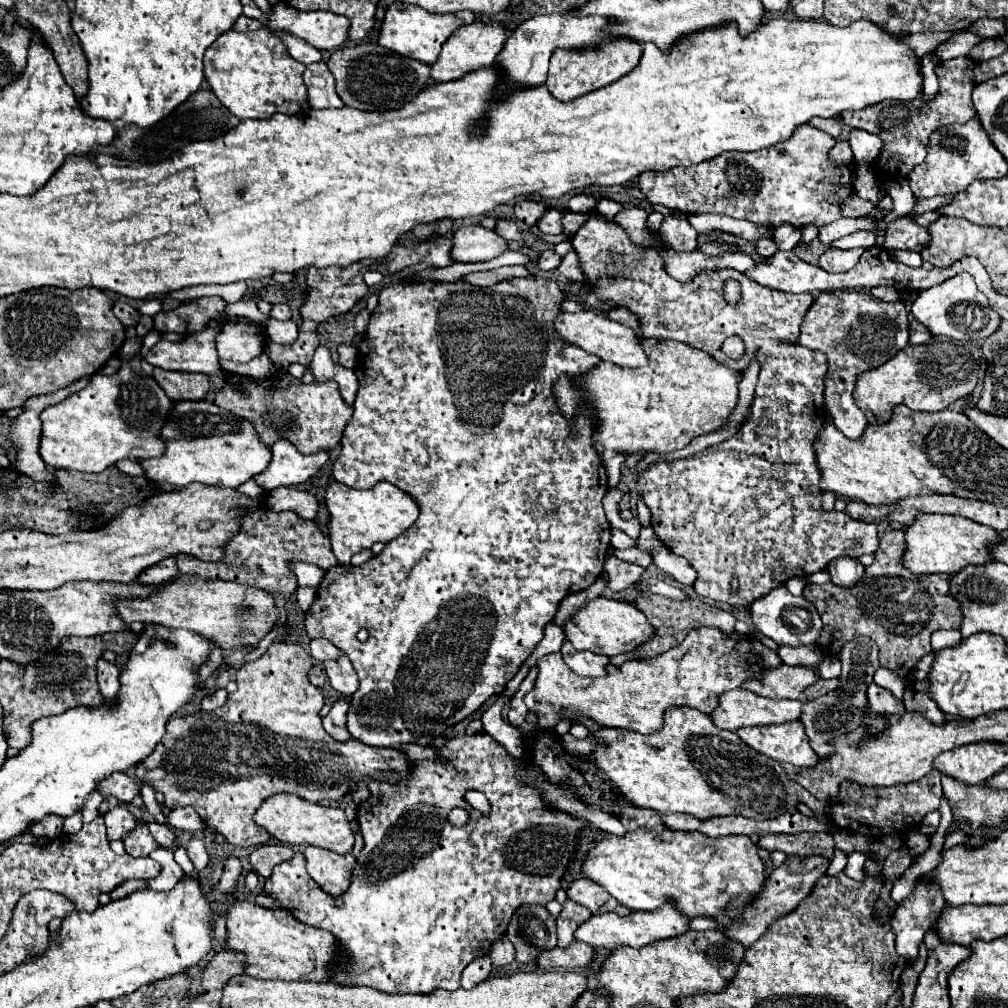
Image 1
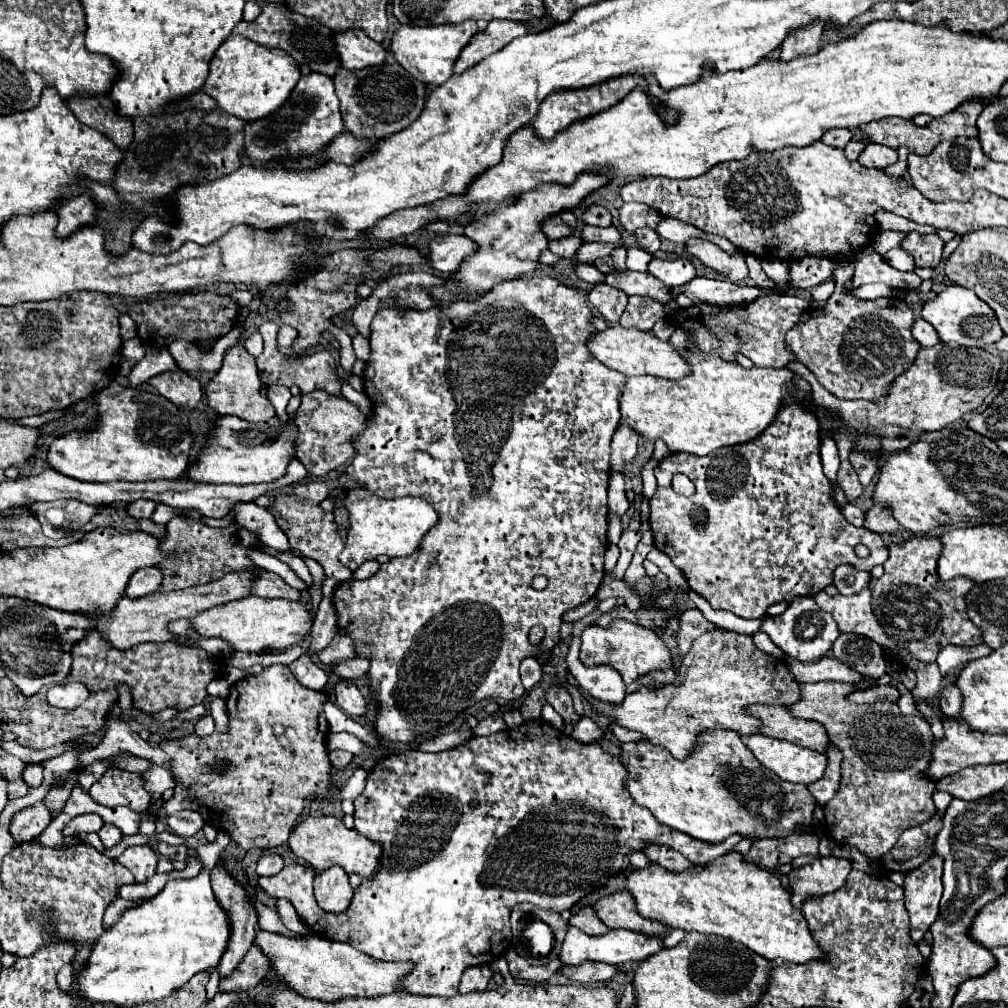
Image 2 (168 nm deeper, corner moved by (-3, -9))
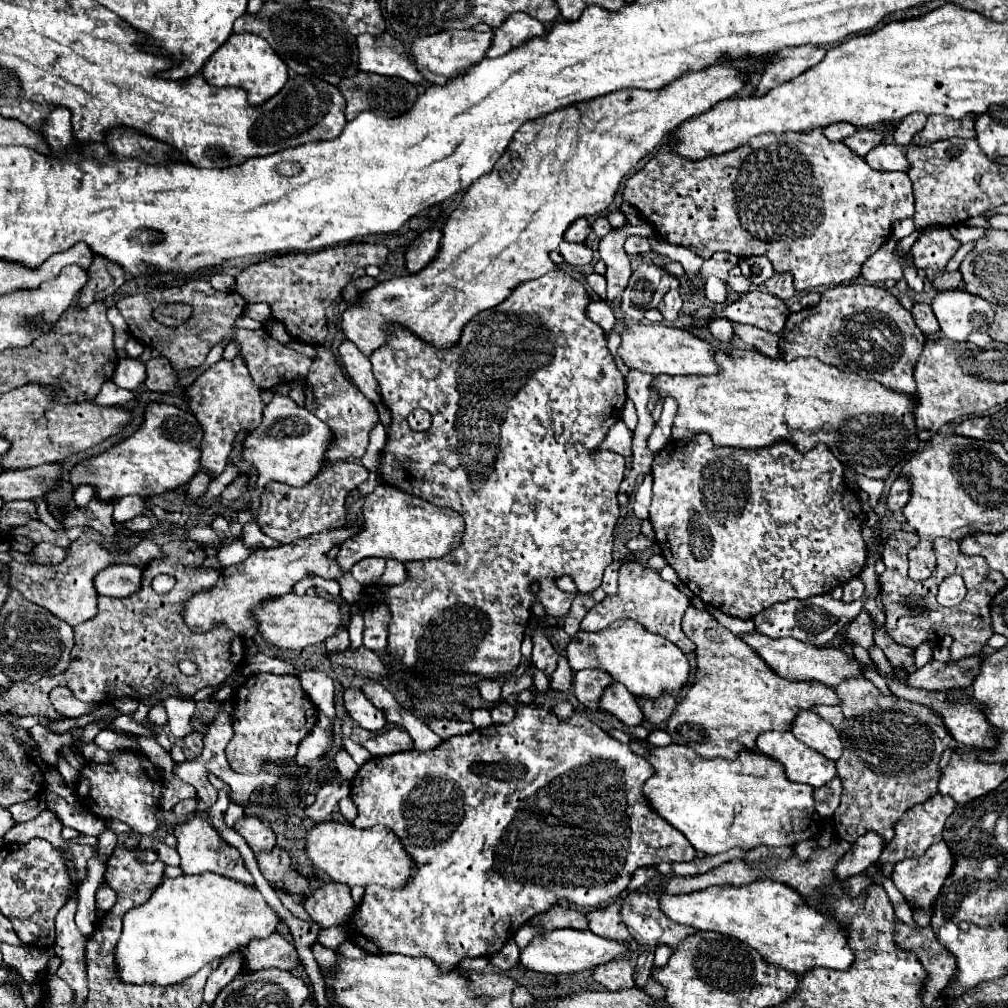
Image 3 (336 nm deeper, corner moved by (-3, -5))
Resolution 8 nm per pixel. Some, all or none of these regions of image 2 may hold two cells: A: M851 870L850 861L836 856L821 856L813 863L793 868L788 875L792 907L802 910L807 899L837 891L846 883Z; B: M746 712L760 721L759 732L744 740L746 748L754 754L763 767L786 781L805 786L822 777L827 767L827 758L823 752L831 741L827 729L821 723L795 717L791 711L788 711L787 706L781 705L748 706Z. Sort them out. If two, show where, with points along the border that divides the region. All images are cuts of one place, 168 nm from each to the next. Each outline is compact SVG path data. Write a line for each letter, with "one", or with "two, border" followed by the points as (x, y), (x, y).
A: one
B: two, border (758, 733), (773, 738), (785, 739), (822, 752)

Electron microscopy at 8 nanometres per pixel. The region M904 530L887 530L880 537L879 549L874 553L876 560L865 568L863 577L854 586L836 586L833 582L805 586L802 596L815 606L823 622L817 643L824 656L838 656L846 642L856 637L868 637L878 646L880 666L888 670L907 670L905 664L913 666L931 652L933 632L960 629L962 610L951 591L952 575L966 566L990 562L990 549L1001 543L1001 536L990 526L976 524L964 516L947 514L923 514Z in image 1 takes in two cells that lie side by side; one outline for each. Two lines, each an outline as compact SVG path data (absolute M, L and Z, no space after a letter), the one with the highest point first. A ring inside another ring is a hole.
M923 514L904 529L906 550L902 561L910 572L917 575L958 574L966 566L980 565L992 559L990 549L1001 543L995 529L958 515Z
M887 530L880 537L879 549L875 551L874 561L864 570L863 577L854 586L836 586L833 582L824 584L807 584L802 596L815 606L823 622L823 629L817 643L825 656L838 656L843 645L856 637L868 637L878 646L880 666L888 670L907 670L905 664L913 666L917 660L931 652L931 635L936 630L957 630L962 624L961 605L951 591L952 575L917 575L910 572L902 561L906 550L905 532L903 530Z

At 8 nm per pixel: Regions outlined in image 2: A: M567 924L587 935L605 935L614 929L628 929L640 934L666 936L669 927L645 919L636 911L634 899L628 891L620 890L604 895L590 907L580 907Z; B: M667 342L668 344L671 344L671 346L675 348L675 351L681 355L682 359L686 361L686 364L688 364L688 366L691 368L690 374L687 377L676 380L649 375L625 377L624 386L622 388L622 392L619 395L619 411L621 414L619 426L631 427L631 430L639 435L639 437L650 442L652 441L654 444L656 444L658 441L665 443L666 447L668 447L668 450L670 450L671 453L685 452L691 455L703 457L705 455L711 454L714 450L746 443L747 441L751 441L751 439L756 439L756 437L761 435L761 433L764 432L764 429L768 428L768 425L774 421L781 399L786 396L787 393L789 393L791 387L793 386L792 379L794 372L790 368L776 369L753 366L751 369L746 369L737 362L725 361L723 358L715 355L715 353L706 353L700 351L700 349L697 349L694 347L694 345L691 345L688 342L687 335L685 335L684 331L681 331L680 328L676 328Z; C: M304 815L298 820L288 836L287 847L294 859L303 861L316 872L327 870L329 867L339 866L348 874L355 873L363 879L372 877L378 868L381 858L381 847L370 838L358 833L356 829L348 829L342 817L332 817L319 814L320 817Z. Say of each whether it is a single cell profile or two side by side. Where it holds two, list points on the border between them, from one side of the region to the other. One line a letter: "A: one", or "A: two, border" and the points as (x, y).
A: two, border (593, 906), (592, 908), (597, 916), (611, 929)
B: one
C: one

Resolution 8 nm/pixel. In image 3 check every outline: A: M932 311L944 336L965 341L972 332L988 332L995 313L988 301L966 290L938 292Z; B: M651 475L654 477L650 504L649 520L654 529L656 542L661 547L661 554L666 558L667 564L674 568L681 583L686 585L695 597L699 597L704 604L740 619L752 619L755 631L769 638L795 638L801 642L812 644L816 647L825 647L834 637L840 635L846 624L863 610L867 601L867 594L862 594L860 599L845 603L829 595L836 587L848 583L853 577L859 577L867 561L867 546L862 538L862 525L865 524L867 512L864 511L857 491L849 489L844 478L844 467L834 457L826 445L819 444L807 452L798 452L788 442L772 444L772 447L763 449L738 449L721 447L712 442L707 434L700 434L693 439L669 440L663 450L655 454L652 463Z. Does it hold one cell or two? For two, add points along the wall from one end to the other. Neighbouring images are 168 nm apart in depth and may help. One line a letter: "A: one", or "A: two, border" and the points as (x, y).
A: one
B: two, border (828, 594), (823, 592), (804, 599), (791, 598), (774, 602), (752, 619)

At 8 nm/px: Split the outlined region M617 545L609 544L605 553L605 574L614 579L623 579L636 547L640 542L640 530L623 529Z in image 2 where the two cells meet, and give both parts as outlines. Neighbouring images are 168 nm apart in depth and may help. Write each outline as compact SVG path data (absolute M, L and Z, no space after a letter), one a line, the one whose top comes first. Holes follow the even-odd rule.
M627 528L623 530L620 540L617 543L620 552L618 562L616 562L616 566L612 572L607 573L607 575L610 575L614 579L623 579L625 576L625 571L632 561L632 557L641 538L640 530L638 529Z
M609 544L605 553L605 574L612 572L618 562L620 556L619 548L617 545Z

